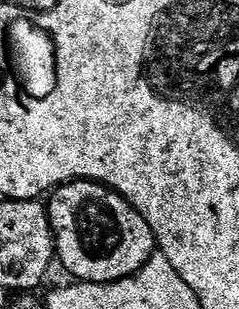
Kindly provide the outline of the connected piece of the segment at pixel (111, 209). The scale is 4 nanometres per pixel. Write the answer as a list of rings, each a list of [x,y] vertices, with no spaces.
[[[65,182],[55,187],[46,205],[55,257],[59,265],[61,262],[73,274],[72,278],[81,283],[109,283],[130,278],[157,253],[156,237],[150,232],[150,224],[142,220],[121,194],[100,182]]]

